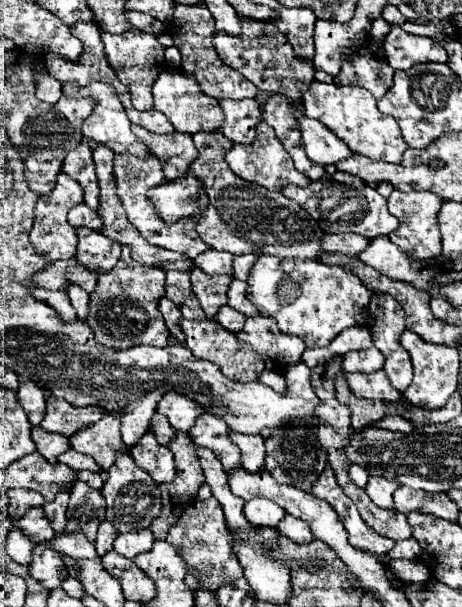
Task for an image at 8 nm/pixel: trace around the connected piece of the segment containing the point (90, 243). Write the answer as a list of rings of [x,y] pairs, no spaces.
[[[87,227],[77,229],[77,237],[79,237],[79,245],[75,257],[79,259],[79,263],[83,263],[85,267],[97,273],[115,267],[121,255],[121,245],[117,241],[105,237],[103,233],[91,231]]]

